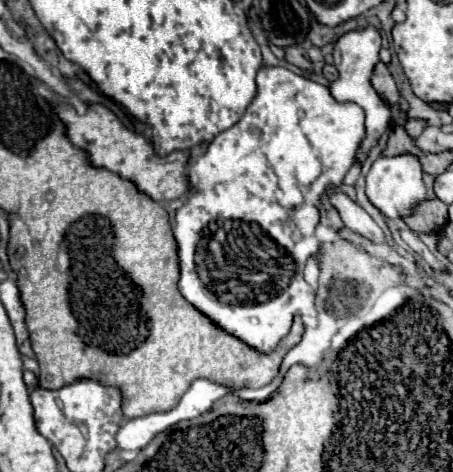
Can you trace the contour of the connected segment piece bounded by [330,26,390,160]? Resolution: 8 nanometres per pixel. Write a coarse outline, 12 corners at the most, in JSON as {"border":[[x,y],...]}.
{"border":[[374,26],[350,30],[334,44],[338,102],[366,112],[364,160],[390,126],[390,108],[370,86],[380,60]]}

